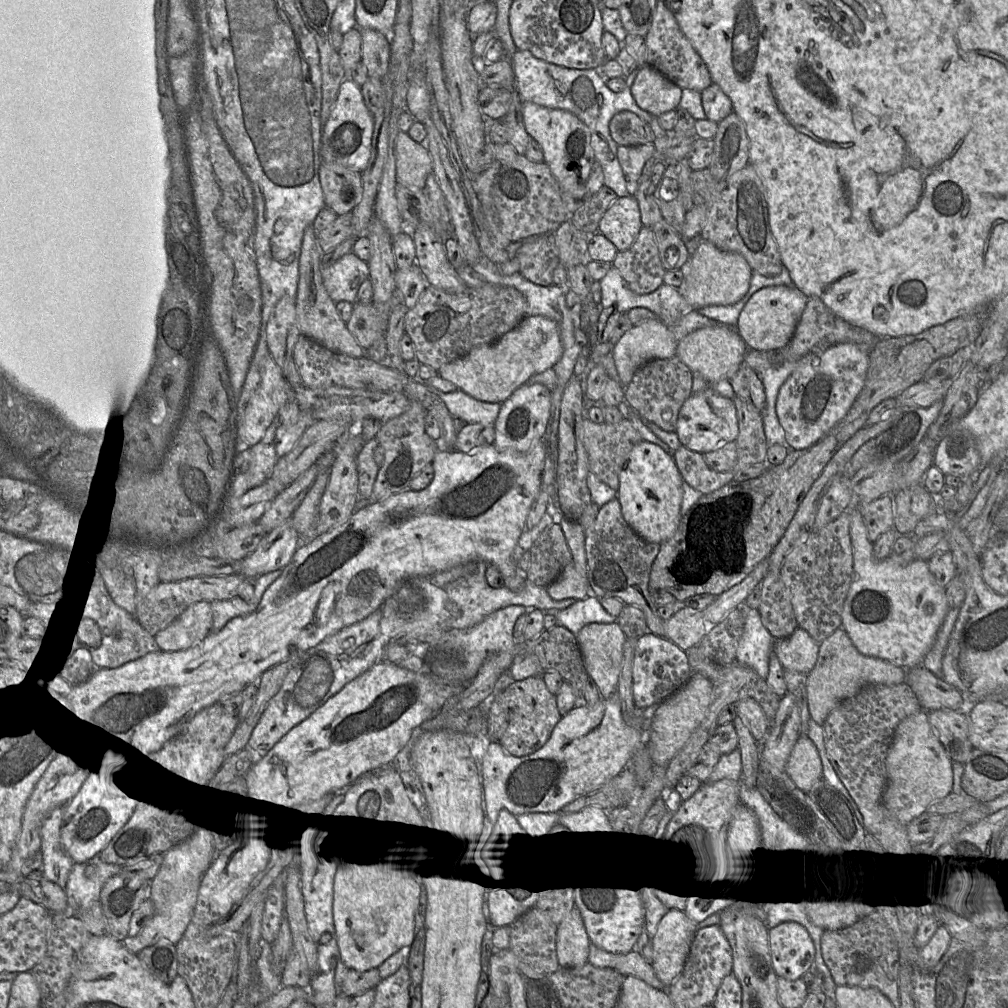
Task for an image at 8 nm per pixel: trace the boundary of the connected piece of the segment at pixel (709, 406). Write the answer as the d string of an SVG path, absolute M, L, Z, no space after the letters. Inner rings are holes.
M710 386L692 393L687 398L679 411L675 431L683 446L703 455L722 444L736 442L738 432L738 420L733 401L719 395Z

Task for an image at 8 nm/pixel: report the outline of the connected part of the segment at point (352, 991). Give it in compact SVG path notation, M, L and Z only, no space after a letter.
M340 964L335 969L334 979L340 993L352 996L373 989L384 978L381 977L378 967L360 971Z

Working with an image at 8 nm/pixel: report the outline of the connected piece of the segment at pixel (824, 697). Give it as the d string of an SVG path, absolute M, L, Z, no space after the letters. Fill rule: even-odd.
M843 628L836 629L819 646L817 663L808 674L806 697L811 719L824 725L833 710L845 699L856 695L869 684L898 685L907 680L907 669L889 661L860 653Z

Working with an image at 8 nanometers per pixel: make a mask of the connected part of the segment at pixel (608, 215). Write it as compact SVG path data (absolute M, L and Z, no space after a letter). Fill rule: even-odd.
M618 197L600 220L598 232L621 252L632 246L642 227L638 201L634 197Z

